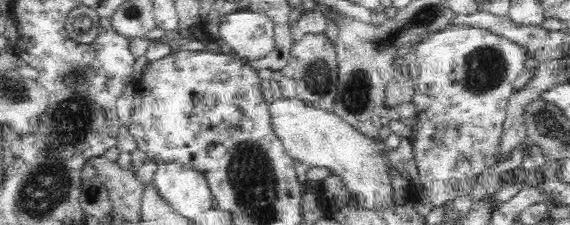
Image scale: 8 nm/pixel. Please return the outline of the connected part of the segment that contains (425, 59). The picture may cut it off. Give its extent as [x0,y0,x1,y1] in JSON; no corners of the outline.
[411,26,529,209]

